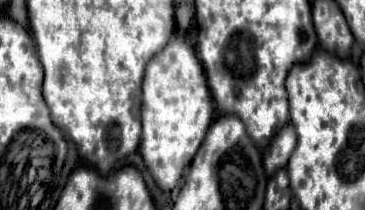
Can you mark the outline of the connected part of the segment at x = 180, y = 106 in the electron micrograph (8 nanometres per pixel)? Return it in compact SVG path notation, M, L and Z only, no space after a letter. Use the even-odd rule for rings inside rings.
M172 37L166 49L148 63L142 85L140 155L162 191L172 191L178 185L184 167L204 141L212 117L214 105L196 51L184 37Z

